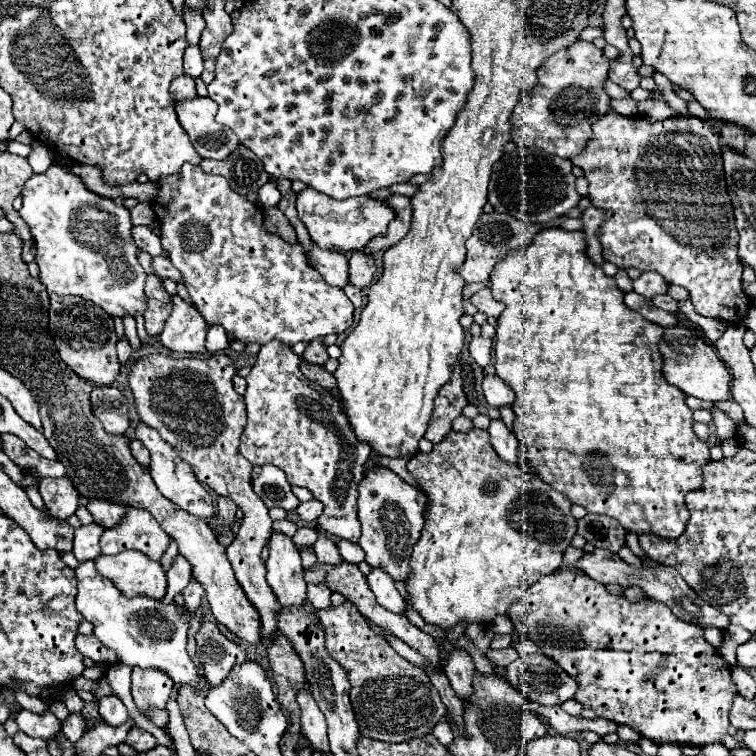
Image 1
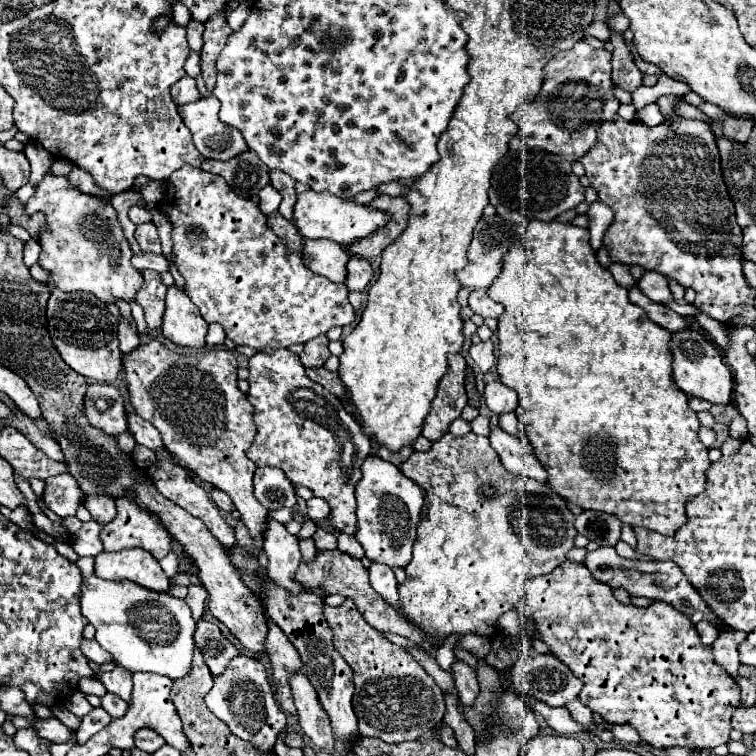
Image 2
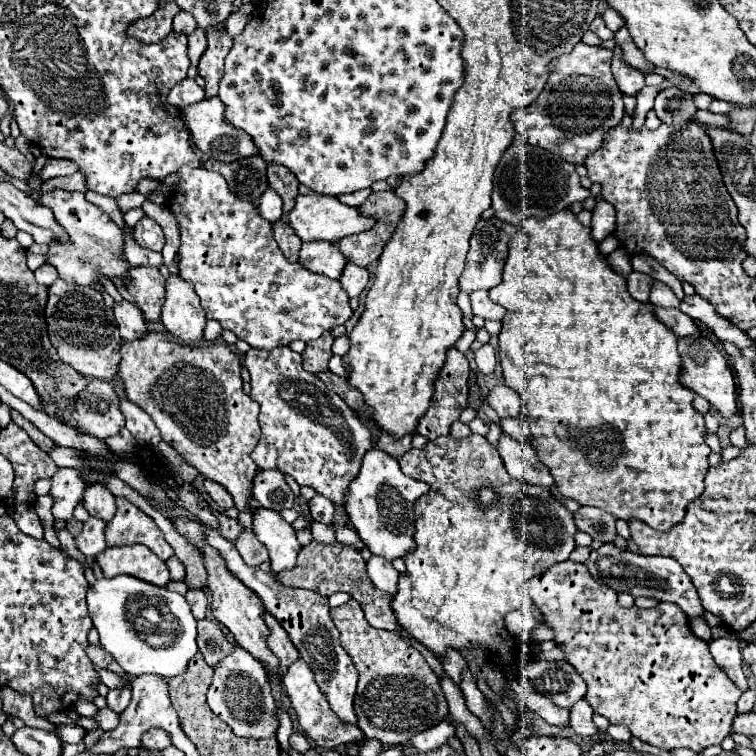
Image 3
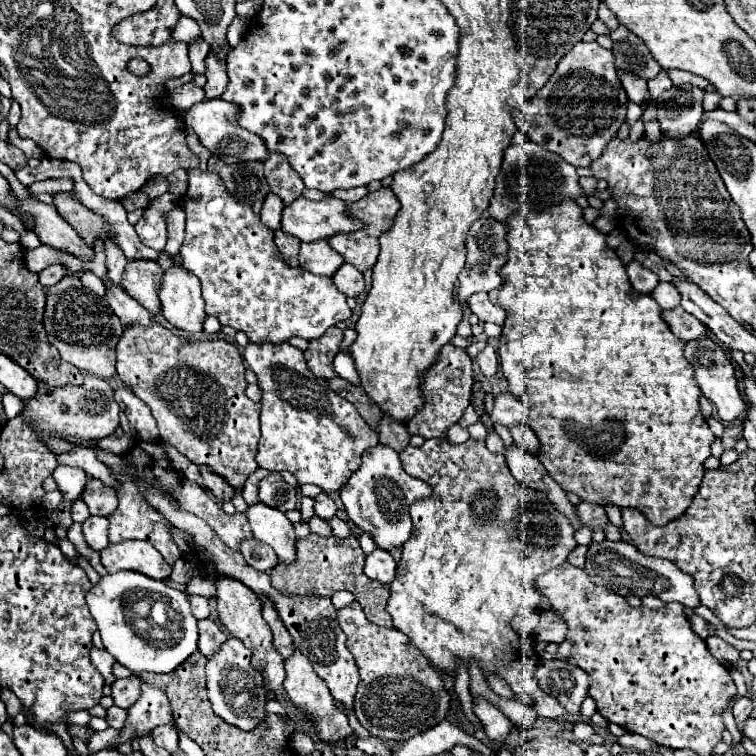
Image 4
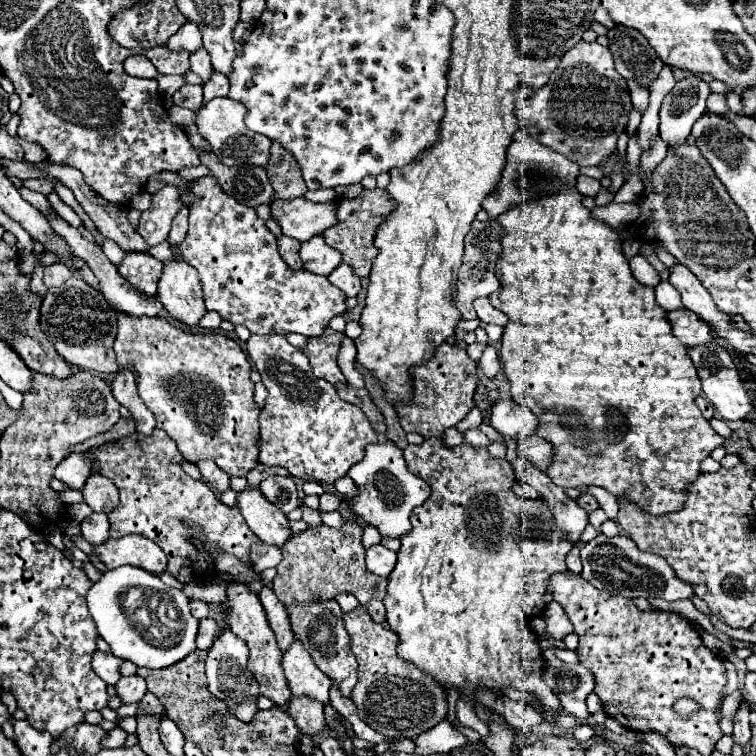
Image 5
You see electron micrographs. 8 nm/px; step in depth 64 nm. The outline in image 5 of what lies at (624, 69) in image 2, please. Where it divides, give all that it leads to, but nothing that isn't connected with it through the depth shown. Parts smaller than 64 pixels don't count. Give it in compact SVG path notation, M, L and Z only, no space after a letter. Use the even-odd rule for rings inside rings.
M628 80L628 88L630 88L630 96L632 96L632 104L636 110L644 112L648 108L648 88Z

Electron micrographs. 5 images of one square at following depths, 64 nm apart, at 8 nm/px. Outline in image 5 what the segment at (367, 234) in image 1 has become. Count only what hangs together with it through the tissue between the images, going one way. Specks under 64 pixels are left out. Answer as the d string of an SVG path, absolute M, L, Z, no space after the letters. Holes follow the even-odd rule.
M306 198L272 200L272 216L278 220L282 232L300 242L310 240L314 234L322 234L336 224L334 204L316 204Z

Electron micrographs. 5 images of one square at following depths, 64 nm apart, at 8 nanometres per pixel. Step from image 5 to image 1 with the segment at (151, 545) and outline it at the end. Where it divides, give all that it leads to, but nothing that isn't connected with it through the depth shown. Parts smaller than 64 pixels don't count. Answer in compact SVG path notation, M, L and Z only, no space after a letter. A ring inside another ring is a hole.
M128 550L116 556L98 556L94 560L96 570L110 578L126 596L144 594L150 598L164 596L164 570L160 562L150 560L142 552Z

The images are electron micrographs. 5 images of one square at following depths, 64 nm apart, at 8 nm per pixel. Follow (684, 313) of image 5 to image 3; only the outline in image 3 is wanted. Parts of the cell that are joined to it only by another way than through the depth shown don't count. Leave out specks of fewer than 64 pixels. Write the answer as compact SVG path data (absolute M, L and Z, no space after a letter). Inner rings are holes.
M654 308L654 314L658 320L662 320L678 338L684 338L684 336L692 336L698 332L698 326L696 322L690 318L690 316L684 316L684 312L680 312L678 308Z

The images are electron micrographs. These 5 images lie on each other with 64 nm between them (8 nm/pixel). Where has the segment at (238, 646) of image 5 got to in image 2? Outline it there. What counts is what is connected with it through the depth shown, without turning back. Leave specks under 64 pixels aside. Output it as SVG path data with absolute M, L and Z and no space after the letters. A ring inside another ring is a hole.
M238 654L236 658L232 658L228 668L214 678L212 690L206 694L206 706L212 714L228 724L232 734L242 740L250 740L256 748L262 750L272 750L280 730L286 726L286 714L274 700L266 668L260 660L246 654Z

